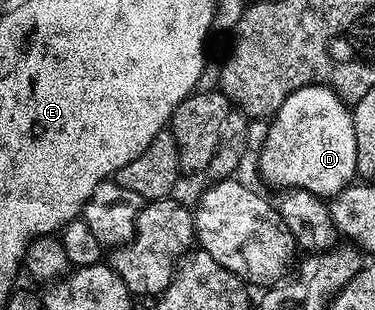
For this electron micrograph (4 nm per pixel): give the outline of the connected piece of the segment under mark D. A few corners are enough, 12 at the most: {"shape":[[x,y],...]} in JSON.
{"shape":[[290,93],[259,151],[276,189],[333,197],[357,178],[349,104]]}

